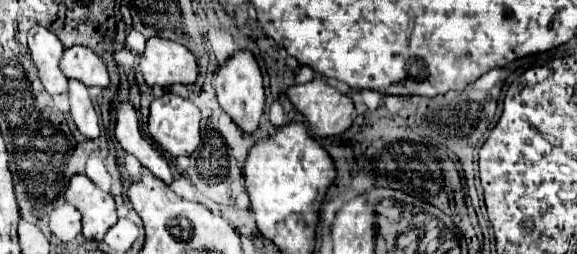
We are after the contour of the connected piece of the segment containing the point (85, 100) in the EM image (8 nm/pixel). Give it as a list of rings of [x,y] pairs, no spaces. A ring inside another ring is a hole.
[[[70,79],[68,97],[70,97],[70,115],[72,115],[78,131],[82,135],[86,135],[88,139],[96,139],[100,135],[100,125],[98,125],[98,115],[94,111],[86,85]]]

